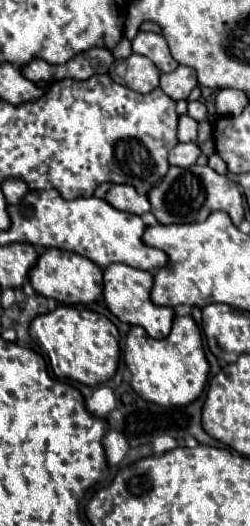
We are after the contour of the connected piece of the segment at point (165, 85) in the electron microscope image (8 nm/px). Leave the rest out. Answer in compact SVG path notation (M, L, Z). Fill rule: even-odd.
M180 65L176 71L172 73L162 73L160 75L160 89L172 97L174 101L180 99L188 99L188 95L192 93L192 89L198 85L196 81L196 73L190 67Z

